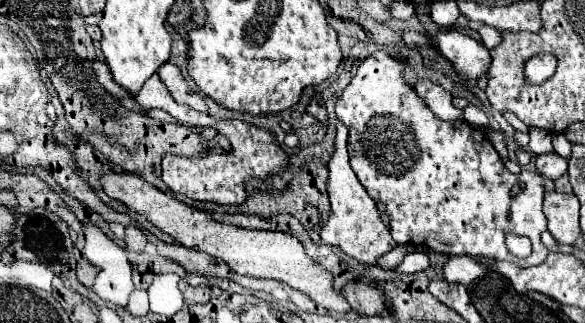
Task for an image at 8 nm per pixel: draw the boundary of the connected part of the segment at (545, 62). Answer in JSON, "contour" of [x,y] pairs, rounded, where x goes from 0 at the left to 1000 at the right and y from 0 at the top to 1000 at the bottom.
{"contour":[[[921,167],[921,173],[911,173],[901,198],[897,198],[897,223],[901,223],[901,241],[908,254],[932,254],[938,248],[938,235],[949,223],[952,211],[952,180],[945,167]]]}

